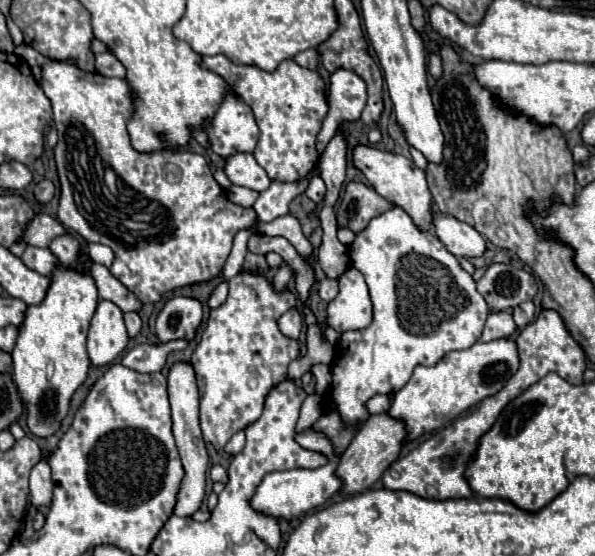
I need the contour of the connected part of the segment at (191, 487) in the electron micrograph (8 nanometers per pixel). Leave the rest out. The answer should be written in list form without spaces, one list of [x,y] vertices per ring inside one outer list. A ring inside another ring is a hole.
[[[176,362],[168,374],[168,394],[170,394],[170,406],[172,406],[172,430],[174,430],[174,438],[176,438],[176,446],[182,458],[182,466],[184,466],[184,478],[176,496],[176,506],[174,506],[174,514],[188,518],[192,516],[204,498],[204,480],[206,480],[206,470],[208,470],[208,450],[206,450],[206,442],[202,440],[202,430],[200,430],[200,422],[198,422],[198,388],[196,388],[196,376],[190,364],[184,362]]]

